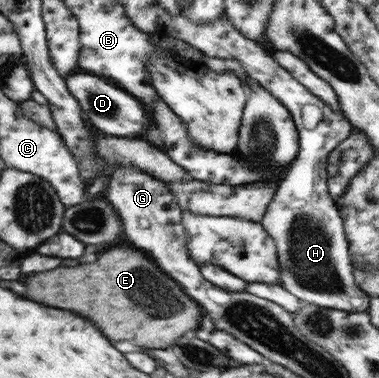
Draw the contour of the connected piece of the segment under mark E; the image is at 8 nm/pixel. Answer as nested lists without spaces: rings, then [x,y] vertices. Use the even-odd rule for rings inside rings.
[[[125,247],[111,249],[107,253],[101,253],[95,263],[75,265],[71,269],[57,267],[53,271],[29,277],[23,297],[29,297],[31,301],[41,301],[49,307],[69,309],[81,317],[87,317],[89,321],[93,321],[93,325],[97,325],[97,329],[101,327],[101,333],[105,333],[109,341],[135,339],[141,335],[143,343],[139,343],[139,347],[165,349],[171,347],[177,337],[193,333],[197,317],[205,311],[200,306],[197,307],[198,303],[193,303],[179,289],[179,285],[149,259],[151,258],[143,251],[133,251]],[[149,335],[153,337],[153,341],[145,343]]]

